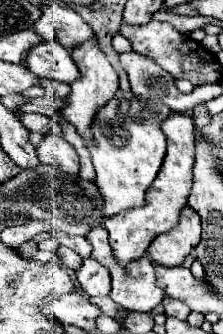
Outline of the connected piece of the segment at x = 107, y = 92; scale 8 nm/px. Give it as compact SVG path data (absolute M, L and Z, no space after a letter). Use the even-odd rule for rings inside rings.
M93 40L85 42L81 48L71 50L71 56L73 56L75 64L77 64L77 68L81 72L81 78L71 84L71 94L67 98L67 106L63 110L63 118L69 124L75 126L77 134L81 134L83 138L91 140L91 120L93 120L95 112L99 112L99 108L103 108L113 98L113 94L119 88L119 78L117 78L117 72L113 70L113 66L109 64L107 56L99 48L99 44L93 42Z

